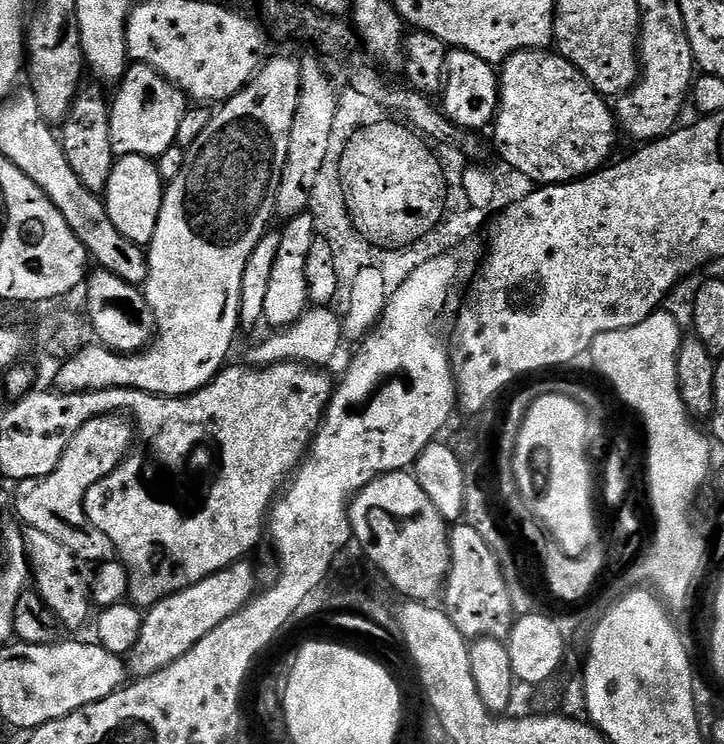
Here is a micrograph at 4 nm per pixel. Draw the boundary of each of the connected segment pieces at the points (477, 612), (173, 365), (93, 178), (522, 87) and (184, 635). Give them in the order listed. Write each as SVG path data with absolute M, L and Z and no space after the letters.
M456 522L448 533L448 546L450 564L442 589L445 614L469 641L481 638L507 641L514 623L512 599L502 578L498 558L494 558L490 546L486 546L486 538L482 538L482 534L478 534L478 530L467 522Z
M280 56L277 60L269 59L264 67L256 73L255 78L246 85L238 94L234 94L230 99L223 101L212 112L212 120L194 138L194 142L184 153L184 165L179 172L178 178L167 181L164 189L164 201L162 210L158 214L158 226L154 230L154 238L146 245L148 253L148 281L142 285L142 291L148 300L148 305L152 311L152 317L156 323L154 329L154 339L151 344L142 352L131 354L121 354L112 352L99 342L89 343L81 347L80 351L73 352L71 356L63 361L64 364L56 372L55 387L61 392L89 392L102 388L137 388L143 392L153 392L156 396L188 396L191 392L196 392L211 384L212 380L229 363L228 355L232 352L232 343L236 340L236 332L241 331L240 326L240 299L242 298L242 270L246 270L246 262L250 254L254 254L254 246L262 237L268 224L274 220L276 210L276 191L278 182L282 182L282 166L286 166L286 150L290 146L290 126L294 122L294 114L298 110L298 98L300 97L300 60L291 60L288 56Z
M81 87L68 111L68 117L58 132L62 150L70 161L70 170L78 174L86 190L103 194L110 182L110 170L118 159L110 142L110 100L100 88Z
M537 50L535 52L516 52L508 57L499 69L500 73L500 109L491 125L492 140L496 143L496 152L516 172L521 172L528 180L533 180L533 185L547 186L549 184L568 184L571 180L578 180L582 176L589 176L598 172L613 159L612 151L616 148L616 132L618 136L618 121L610 107L609 101L596 91L596 87L576 69L565 56L555 50Z
M243 560L224 567L190 587L168 595L147 609L139 640L125 657L125 667L131 677L140 679L172 664L186 654L202 638L221 625L228 617L245 607L256 592L254 570Z

